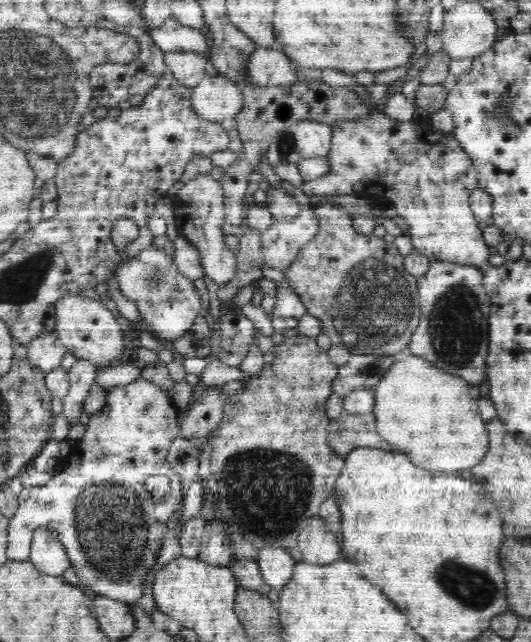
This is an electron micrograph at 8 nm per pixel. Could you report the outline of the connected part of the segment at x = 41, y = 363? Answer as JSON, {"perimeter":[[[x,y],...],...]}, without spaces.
{"perimeter":[[[54,331],[33,338],[26,348],[27,360],[43,373],[50,373],[54,368],[60,367],[67,352]]]}

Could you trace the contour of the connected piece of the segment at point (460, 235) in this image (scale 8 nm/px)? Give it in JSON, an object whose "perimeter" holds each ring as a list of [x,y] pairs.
{"perimeter":[[[372,113],[363,119],[351,120],[351,121],[338,121],[332,126],[332,144],[327,154],[329,162],[329,171],[317,179],[306,180],[299,188],[307,194],[312,195],[339,195],[339,194],[354,194],[361,196],[362,198],[368,198],[373,202],[373,206],[376,208],[386,209],[387,206],[394,208],[396,214],[404,218],[404,222],[408,224],[411,232],[412,245],[414,250],[418,253],[426,256],[426,258],[433,261],[447,261],[460,266],[475,266],[481,270],[484,270],[489,266],[489,258],[491,256],[490,246],[484,241],[482,231],[478,227],[478,222],[475,219],[474,213],[471,209],[469,196],[473,190],[477,189],[478,173],[476,172],[471,158],[463,151],[460,143],[454,138],[453,133],[438,133],[434,131],[430,124],[429,119],[422,117],[408,122],[394,121],[390,119],[385,113]]]}

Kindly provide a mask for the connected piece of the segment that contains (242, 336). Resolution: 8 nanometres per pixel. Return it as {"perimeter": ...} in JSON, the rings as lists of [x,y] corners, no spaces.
{"perimeter":[[[226,308],[220,326],[220,354],[226,366],[240,367],[254,340],[254,322],[246,318],[240,308]]]}

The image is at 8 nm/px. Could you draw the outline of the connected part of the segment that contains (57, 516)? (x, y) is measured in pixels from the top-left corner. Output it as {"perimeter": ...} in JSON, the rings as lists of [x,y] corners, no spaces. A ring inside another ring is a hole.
{"perimeter":[[[138,380],[128,384],[126,386],[116,386],[109,389],[108,398],[106,398],[106,406],[92,414],[89,418],[89,422],[85,425],[85,435],[80,439],[80,462],[78,466],[70,466],[68,468],[65,466],[64,471],[60,474],[53,473],[52,478],[43,486],[24,486],[22,492],[18,496],[18,508],[14,512],[14,516],[9,519],[8,534],[7,534],[7,546],[6,554],[10,561],[26,561],[30,558],[30,546],[32,546],[32,536],[34,532],[39,529],[48,529],[52,533],[57,534],[57,540],[59,540],[67,552],[68,558],[71,562],[72,570],[80,578],[78,586],[88,590],[88,594],[100,596],[106,596],[108,598],[113,598],[114,600],[120,600],[120,602],[126,604],[133,604],[138,602],[141,596],[144,596],[144,588],[146,588],[146,578],[152,570],[152,566],[156,564],[156,559],[158,554],[160,554],[160,549],[162,548],[162,543],[164,542],[164,535],[168,531],[168,522],[170,522],[170,517],[175,513],[176,509],[182,507],[183,500],[185,498],[186,492],[183,492],[181,483],[181,478],[170,468],[170,464],[166,462],[166,454],[170,452],[170,444],[174,441],[176,436],[179,436],[179,416],[181,410],[178,409],[168,394],[162,388],[156,386],[149,381]],[[154,474],[164,474],[170,478],[170,492],[167,497],[162,502],[156,502],[156,498],[152,498],[152,494],[144,488],[144,482],[154,476]]]}

